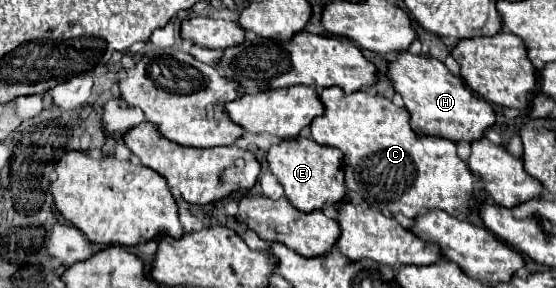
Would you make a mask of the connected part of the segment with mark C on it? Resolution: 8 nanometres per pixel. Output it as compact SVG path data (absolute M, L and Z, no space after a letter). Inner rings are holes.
M338 88L318 90L318 96L326 108L326 114L310 124L312 140L322 146L338 148L344 154L346 188L358 192L370 208L386 212L390 216L404 214L406 218L416 218L422 210L444 210L452 216L456 216L458 212L470 212L468 200L474 196L474 184L480 178L472 174L468 164L458 158L454 142L444 138L416 136L410 128L408 110L398 108L392 100L386 100L384 96L372 96L368 92L344 94Z

